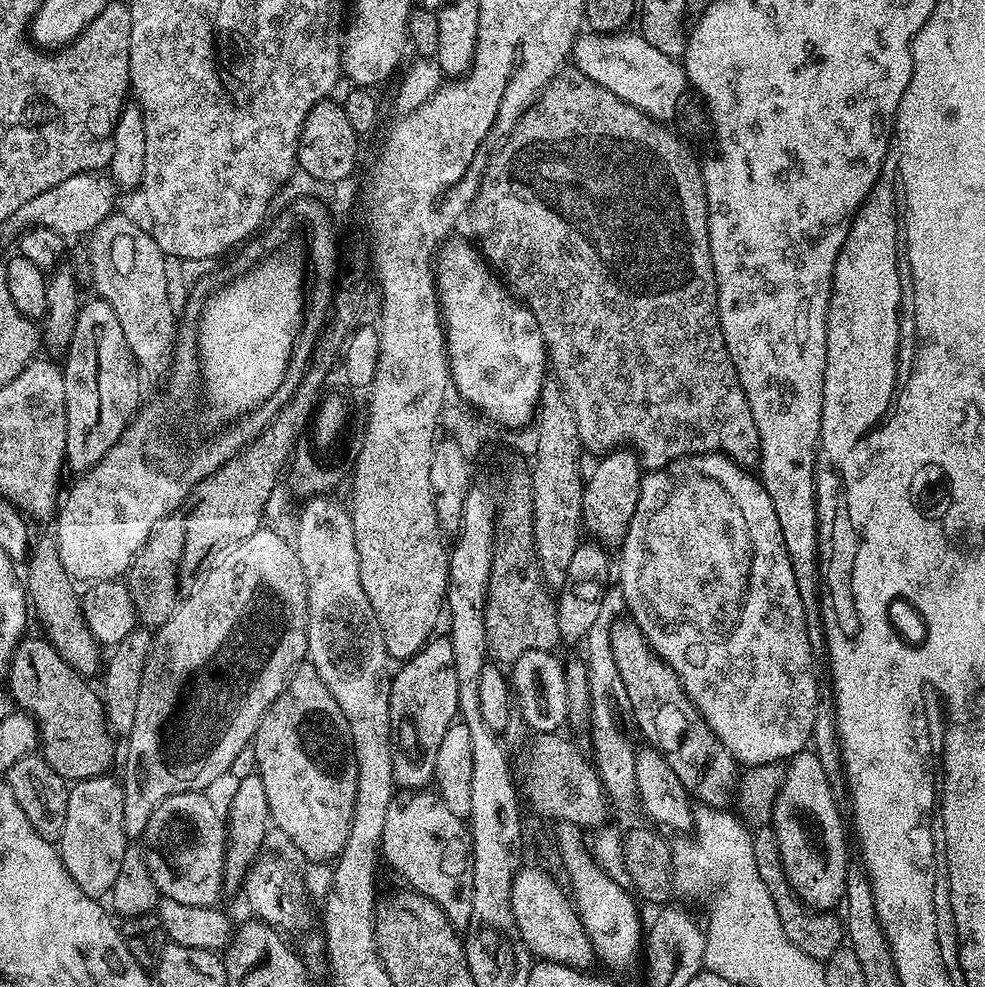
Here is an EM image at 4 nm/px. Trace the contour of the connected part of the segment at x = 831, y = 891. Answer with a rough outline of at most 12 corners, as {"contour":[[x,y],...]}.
{"contour":[[815,751],[787,761],[770,821],[796,899],[843,901],[846,820]]}

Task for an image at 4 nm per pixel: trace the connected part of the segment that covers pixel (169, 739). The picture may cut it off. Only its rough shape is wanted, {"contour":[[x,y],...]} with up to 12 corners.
{"contour":[[261,526],[155,629],[124,832],[204,792],[308,655],[296,549]]}

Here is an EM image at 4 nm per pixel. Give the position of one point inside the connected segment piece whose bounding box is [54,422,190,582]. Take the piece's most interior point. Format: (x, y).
(111, 510)

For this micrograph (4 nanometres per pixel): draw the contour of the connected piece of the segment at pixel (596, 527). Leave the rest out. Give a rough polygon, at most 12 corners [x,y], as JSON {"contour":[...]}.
{"contour":[[631,449],[587,477],[583,529],[607,547],[628,532],[644,470]]}

